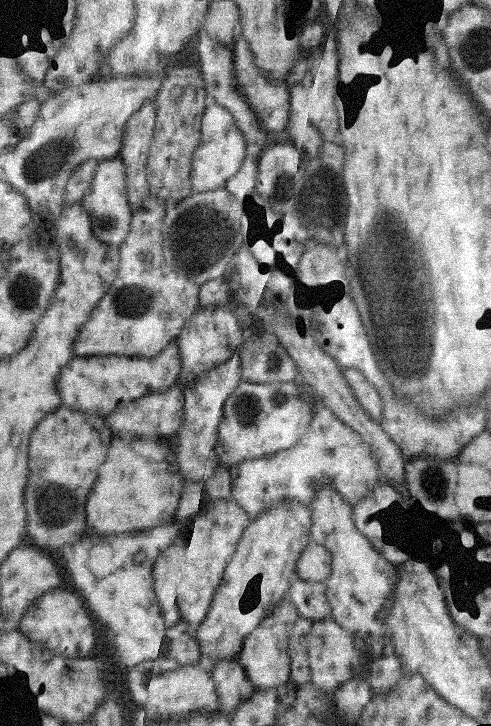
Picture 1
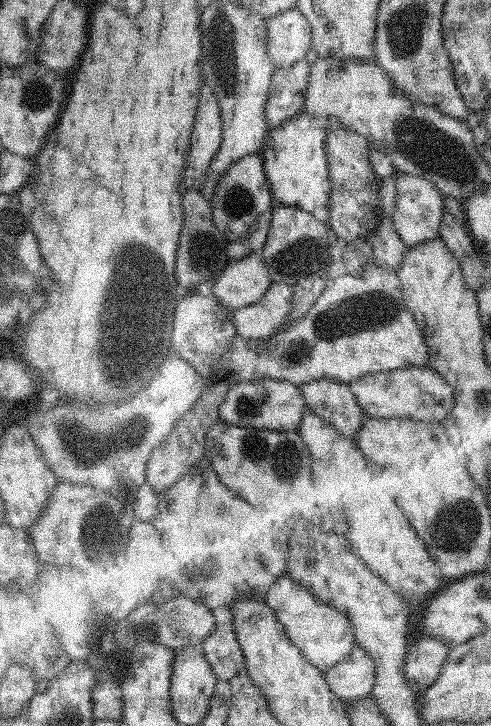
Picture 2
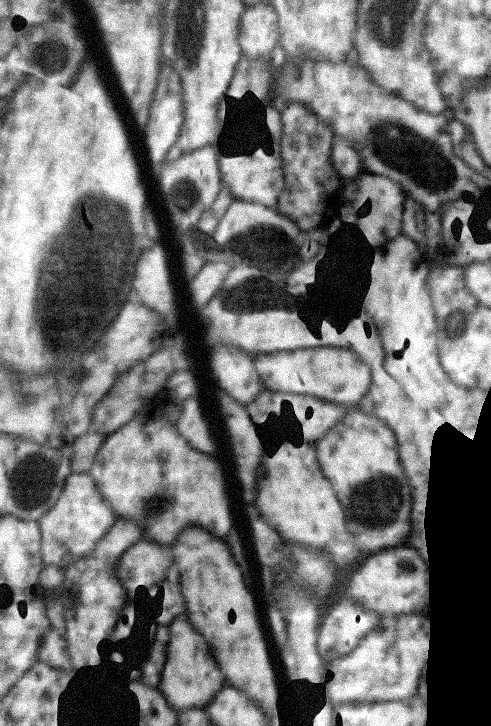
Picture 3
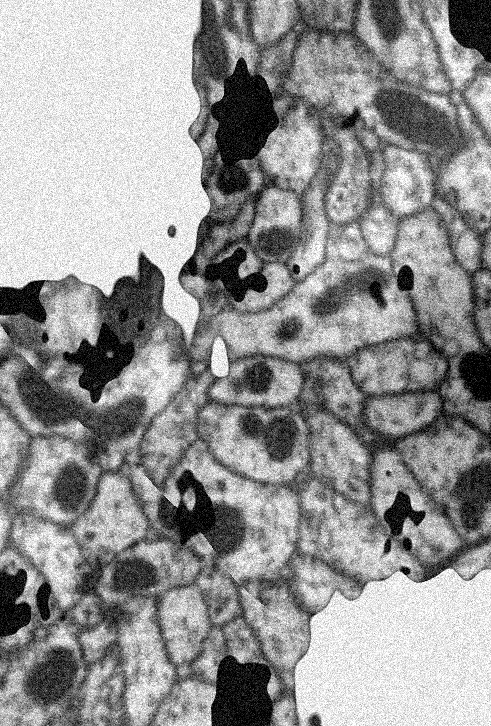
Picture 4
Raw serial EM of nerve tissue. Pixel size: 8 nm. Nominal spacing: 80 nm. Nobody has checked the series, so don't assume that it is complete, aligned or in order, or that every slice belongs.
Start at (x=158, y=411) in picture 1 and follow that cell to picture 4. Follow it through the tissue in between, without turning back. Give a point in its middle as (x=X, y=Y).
(x=401, y=415)

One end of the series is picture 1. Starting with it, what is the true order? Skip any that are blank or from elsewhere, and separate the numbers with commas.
1, 3, 2, 4

